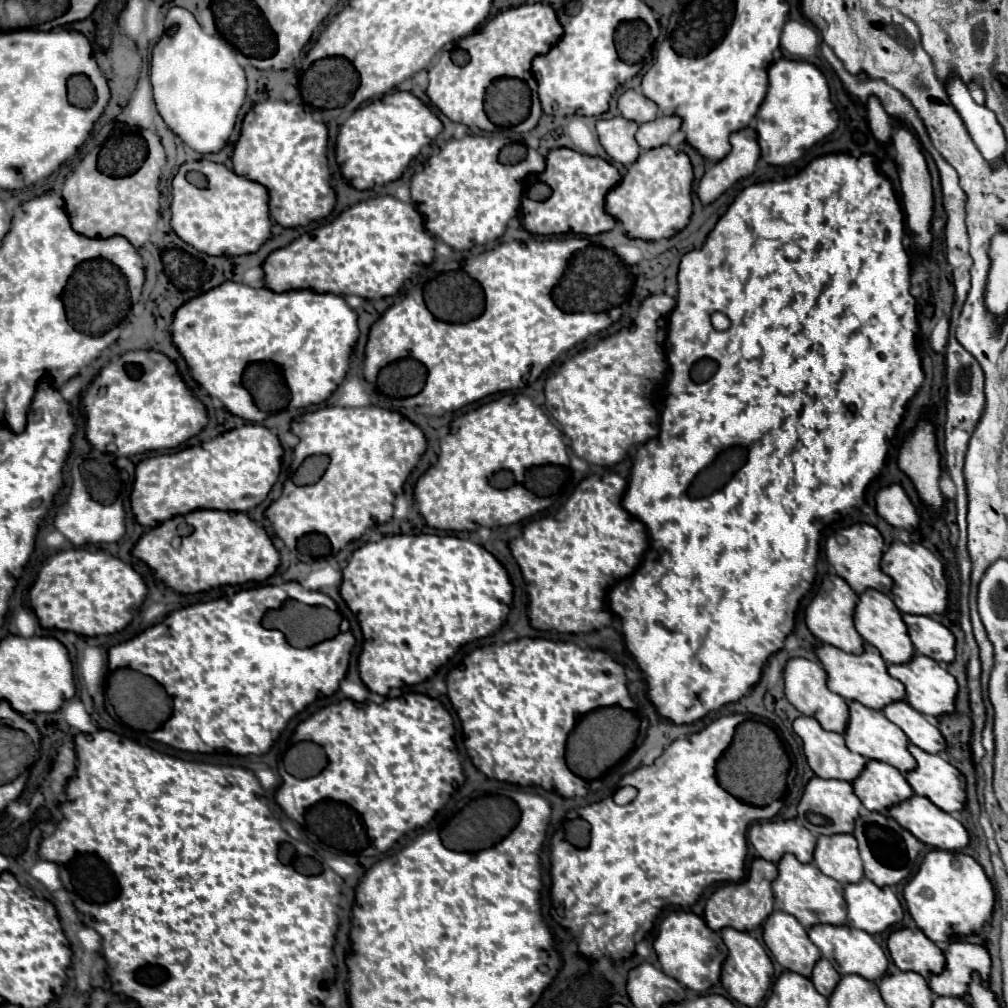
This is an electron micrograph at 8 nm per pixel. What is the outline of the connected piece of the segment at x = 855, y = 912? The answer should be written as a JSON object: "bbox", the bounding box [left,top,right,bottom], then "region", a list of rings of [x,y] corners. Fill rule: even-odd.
{"bbox":[844,878,904,934],"region":[[[866,878],[858,884],[848,884],[844,888],[844,898],[848,906],[848,924],[868,934],[884,932],[904,916],[896,894],[888,886],[878,888]]]}

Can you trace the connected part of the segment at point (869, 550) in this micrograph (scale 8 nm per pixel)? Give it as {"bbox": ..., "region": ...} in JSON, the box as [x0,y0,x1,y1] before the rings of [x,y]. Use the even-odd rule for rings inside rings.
{"bbox":[826,524,892,594],"region":[[[854,524],[850,528],[842,528],[838,532],[834,532],[828,540],[826,540],[826,556],[828,562],[834,566],[836,574],[840,578],[844,578],[848,582],[848,586],[856,592],[862,594],[864,590],[872,588],[878,590],[882,594],[890,594],[892,590],[892,580],[888,574],[882,572],[880,568],[880,558],[882,558],[882,550],[884,550],[884,538],[882,534],[870,526],[870,524]]]}

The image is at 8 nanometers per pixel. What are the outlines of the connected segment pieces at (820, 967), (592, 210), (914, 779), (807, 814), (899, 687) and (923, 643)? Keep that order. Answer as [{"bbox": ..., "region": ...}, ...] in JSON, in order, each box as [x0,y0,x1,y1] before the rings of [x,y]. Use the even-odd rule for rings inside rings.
[{"bbox":[812,958,840,998],"region":[[[822,958],[822,960],[818,960],[818,964],[814,966],[812,982],[814,982],[814,988],[816,988],[822,996],[830,998],[830,994],[832,994],[834,988],[836,988],[836,984],[840,982],[840,974],[836,972],[836,968],[834,968],[826,958]]]},{"bbox":[522,148,620,236],"region":[[[560,148],[548,154],[546,170],[538,176],[550,184],[552,196],[544,202],[522,198],[522,222],[532,234],[586,234],[594,236],[614,228],[616,220],[606,212],[606,194],[620,182],[618,170],[598,156],[584,156],[570,148]]]},{"bbox":[906,746,966,812],"region":[[[908,746],[918,766],[906,772],[906,780],[918,796],[930,798],[944,812],[960,812],[966,806],[966,780],[958,768],[940,758],[928,754],[918,746]]]},{"bbox":[798,776,862,836],"region":[[[814,776],[804,794],[802,800],[798,804],[798,824],[802,824],[804,828],[810,828],[810,832],[814,832],[814,836],[820,834],[852,834],[854,830],[854,820],[858,818],[862,802],[858,800],[858,796],[852,790],[850,782],[844,780],[824,780]]]},{"bbox":[816,644,906,710],"region":[[[866,644],[864,646],[864,652],[862,654],[848,654],[840,648],[834,648],[834,646],[818,646],[816,648],[816,654],[824,666],[824,670],[828,672],[828,688],[836,694],[840,694],[842,698],[846,700],[856,700],[868,708],[874,708],[874,710],[884,710],[888,704],[892,702],[898,702],[898,700],[904,700],[906,698],[906,688],[902,682],[894,680],[888,670],[886,670],[886,662],[884,658],[880,656],[880,652]]]},{"bbox":[902,614,954,662],"region":[[[904,614],[902,616],[908,634],[912,638],[912,644],[918,654],[924,654],[936,662],[954,662],[954,634],[940,622],[932,620],[930,616],[914,616]]]}]

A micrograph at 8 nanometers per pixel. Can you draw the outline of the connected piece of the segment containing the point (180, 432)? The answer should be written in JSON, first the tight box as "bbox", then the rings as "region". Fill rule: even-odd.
{"bbox":[84,350,208,456],"region":[[[136,350],[122,356],[122,364],[112,364],[102,370],[102,374],[94,380],[90,392],[84,396],[86,406],[86,438],[100,452],[108,452],[108,444],[116,444],[116,456],[134,456],[154,450],[176,448],[188,438],[200,434],[200,430],[208,424],[206,406],[192,394],[188,384],[178,374],[176,364],[154,350]]]}

